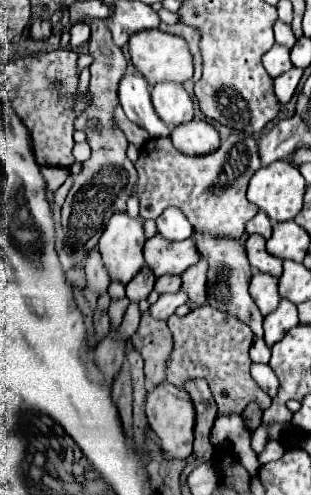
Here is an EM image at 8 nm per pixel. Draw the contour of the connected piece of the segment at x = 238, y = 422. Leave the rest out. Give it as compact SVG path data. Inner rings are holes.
M222 414L216 418L212 434L210 434L210 442L218 444L218 442L230 442L232 450L238 458L238 462L250 472L250 476L258 474L260 462L256 452L250 446L250 438L252 434L246 432L246 424L242 424L242 416L240 414Z

